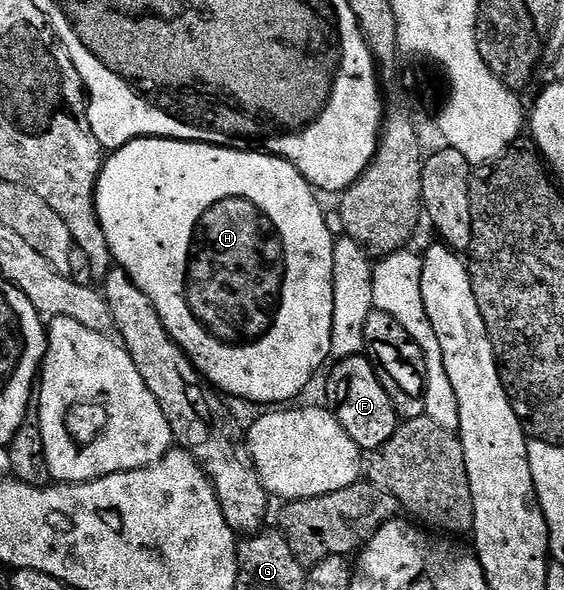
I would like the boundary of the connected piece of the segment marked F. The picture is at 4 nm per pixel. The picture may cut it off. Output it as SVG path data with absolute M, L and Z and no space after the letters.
M359 354L341 359L328 384L332 387L334 411L352 441L362 450L379 450L396 433L398 413L392 395L384 388L379 371L367 355Z

